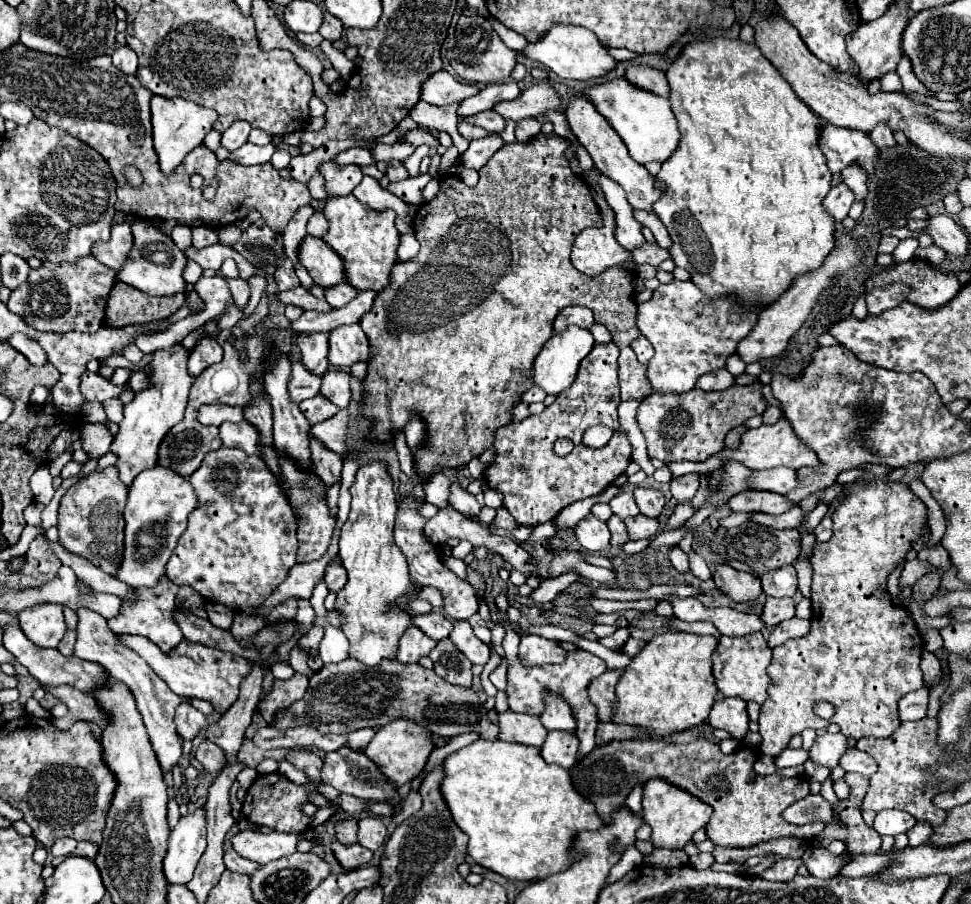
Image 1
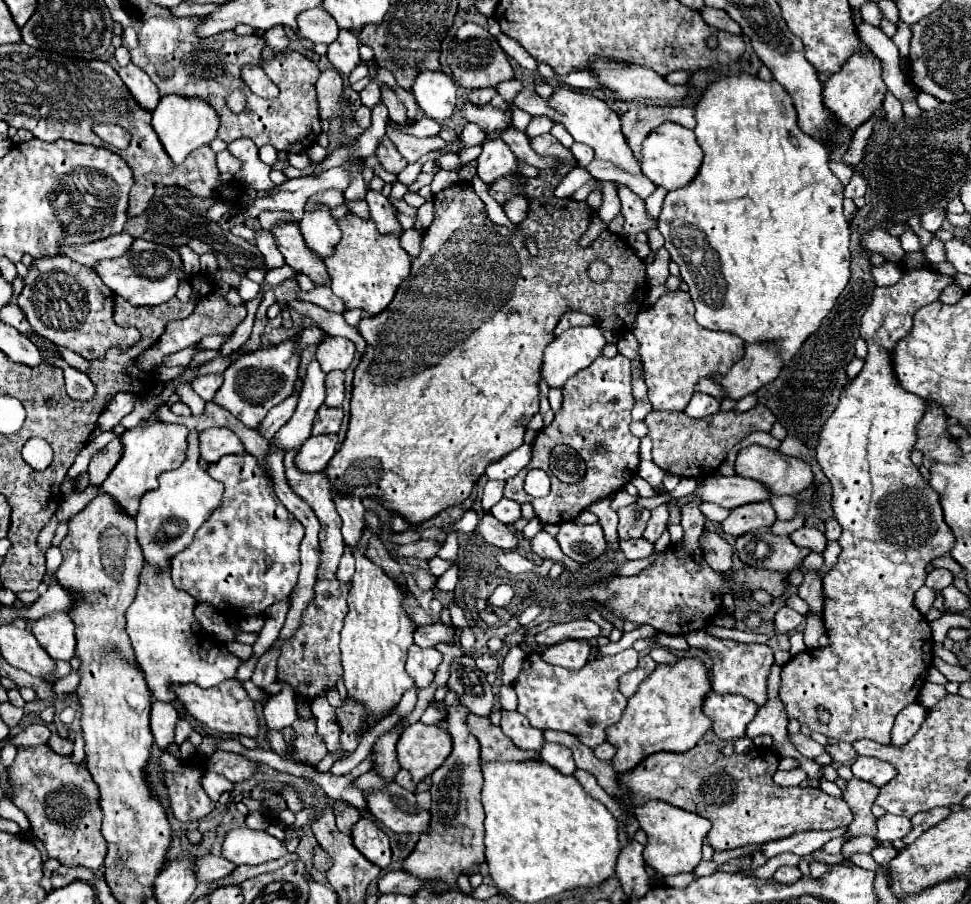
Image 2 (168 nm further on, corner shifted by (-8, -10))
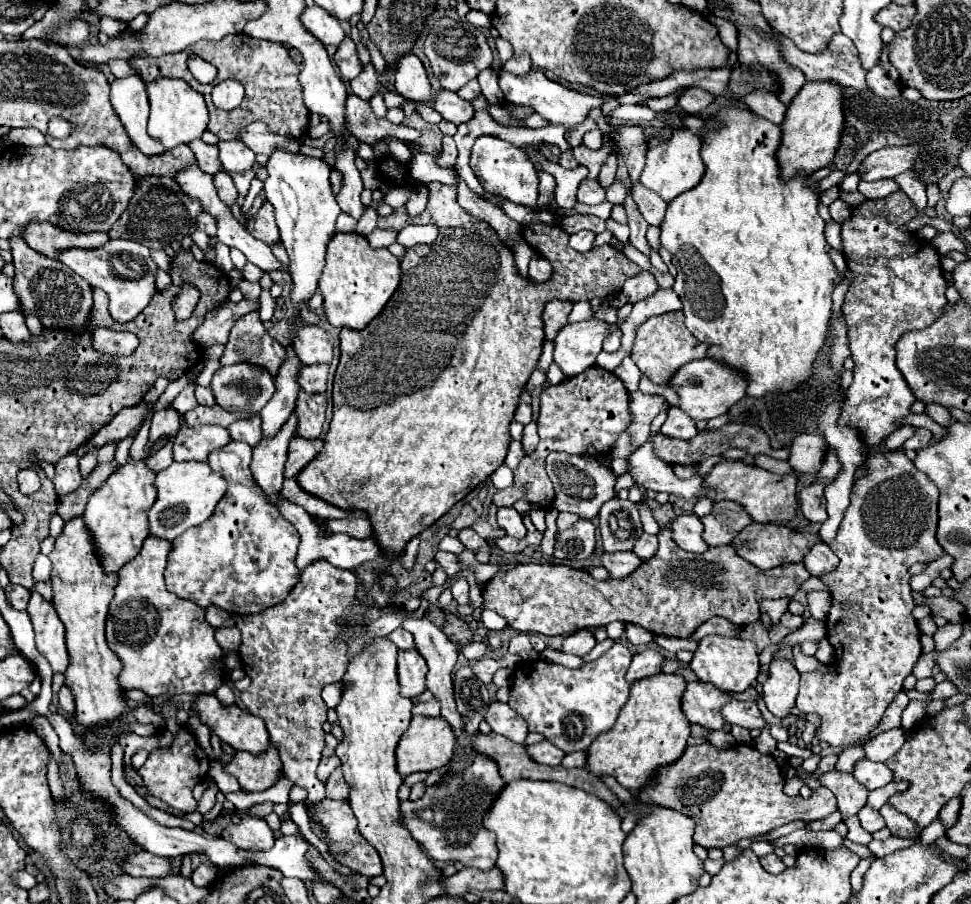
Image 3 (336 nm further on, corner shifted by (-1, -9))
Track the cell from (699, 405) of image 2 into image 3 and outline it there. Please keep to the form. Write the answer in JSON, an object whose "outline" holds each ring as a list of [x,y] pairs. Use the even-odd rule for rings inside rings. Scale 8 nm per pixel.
{"outline":[[[674,405],[670,407],[668,419],[662,425],[662,433],[670,437],[680,437],[680,439],[692,439],[692,435],[696,435],[698,429],[696,429],[696,421],[688,417],[688,413],[684,413],[680,407]]]}

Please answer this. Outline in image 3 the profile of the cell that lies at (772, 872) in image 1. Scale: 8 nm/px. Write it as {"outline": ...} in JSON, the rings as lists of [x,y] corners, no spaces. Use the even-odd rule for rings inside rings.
{"outline":[[[770,853],[770,855],[762,857],[762,859],[760,859],[760,863],[762,863],[762,867],[764,867],[768,873],[772,873],[772,875],[780,875],[782,871],[786,871],[786,865],[784,865],[784,863],[782,863],[782,859],[780,859],[780,857],[776,857],[774,853]]]}

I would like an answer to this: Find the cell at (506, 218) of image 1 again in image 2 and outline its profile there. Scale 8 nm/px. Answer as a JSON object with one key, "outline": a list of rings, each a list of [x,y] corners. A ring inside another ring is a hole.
{"outline":[[[543,170],[543,176],[539,176],[539,178],[527,178],[525,186],[515,188],[515,184],[511,184],[509,178],[499,178],[492,184],[492,197],[501,206],[504,205],[505,200],[513,198],[515,194],[527,196],[527,200],[531,204],[531,210],[528,211],[526,219],[520,223],[522,226],[519,226],[519,230],[509,230],[505,226],[493,224],[485,214],[485,204],[475,196],[471,184],[469,186],[451,186],[451,188],[445,188],[443,192],[435,194],[435,198],[433,198],[435,218],[433,218],[431,226],[423,232],[421,254],[413,260],[411,274],[401,282],[393,302],[381,314],[377,314],[373,318],[363,318],[361,324],[357,326],[359,334],[367,342],[367,352],[361,358],[359,366],[355,368],[355,376],[353,376],[351,418],[349,418],[347,436],[345,436],[339,452],[331,458],[331,464],[327,466],[327,472],[323,472],[331,480],[333,492],[343,492],[343,496],[373,498],[373,500],[381,502],[383,508],[401,514],[411,526],[421,526],[423,522],[435,518],[441,510],[457,506],[465,498],[469,498],[473,486],[485,474],[485,468],[489,464],[497,462],[499,458],[507,456],[509,452],[513,452],[515,448],[519,448],[523,444],[525,426],[529,424],[533,414],[539,412],[539,384],[537,382],[541,378],[543,350],[545,350],[547,344],[551,344],[553,330],[555,330],[559,318],[563,316],[563,312],[581,310],[581,312],[585,312],[589,316],[599,316],[601,318],[599,324],[601,324],[603,330],[617,330],[619,334],[629,332],[633,328],[635,316],[641,310],[647,292],[646,264],[642,259],[635,256],[633,248],[623,238],[609,232],[609,230],[605,230],[591,248],[579,248],[577,240],[587,230],[593,212],[587,206],[587,202],[577,202],[573,198],[563,198],[561,200],[561,198],[555,198],[555,196],[549,196],[549,190],[545,190],[545,170]],[[529,234],[533,235],[537,246],[539,245],[539,256],[537,258],[531,258],[527,248],[523,246],[523,238],[529,236]],[[593,260],[603,260],[609,266],[611,276],[607,280],[595,282],[595,280],[589,278],[587,270],[589,270]]]}

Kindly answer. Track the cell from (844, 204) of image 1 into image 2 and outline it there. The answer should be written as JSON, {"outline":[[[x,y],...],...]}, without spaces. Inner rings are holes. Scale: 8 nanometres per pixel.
{"outline":[[[855,172],[853,178],[851,178],[851,182],[843,188],[845,198],[857,198],[857,196],[863,196],[863,194],[865,194],[865,188],[867,188],[865,182],[867,182],[867,180],[865,180],[859,172]]]}

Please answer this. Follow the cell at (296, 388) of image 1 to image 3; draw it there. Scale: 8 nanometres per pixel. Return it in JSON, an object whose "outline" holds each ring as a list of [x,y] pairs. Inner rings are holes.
{"outline":[[[254,415],[250,419],[240,419],[228,427],[234,441],[244,441],[250,447],[256,447],[256,443],[262,441],[262,419],[260,415]]]}

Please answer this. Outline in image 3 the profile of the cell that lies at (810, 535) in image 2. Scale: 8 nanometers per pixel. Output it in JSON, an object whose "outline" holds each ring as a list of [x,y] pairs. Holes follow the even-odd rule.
{"outline":[[[816,543],[804,557],[804,565],[810,571],[810,575],[814,575],[814,577],[820,577],[826,571],[832,571],[832,567],[836,567],[836,563],[838,563],[838,559],[826,543]]]}

